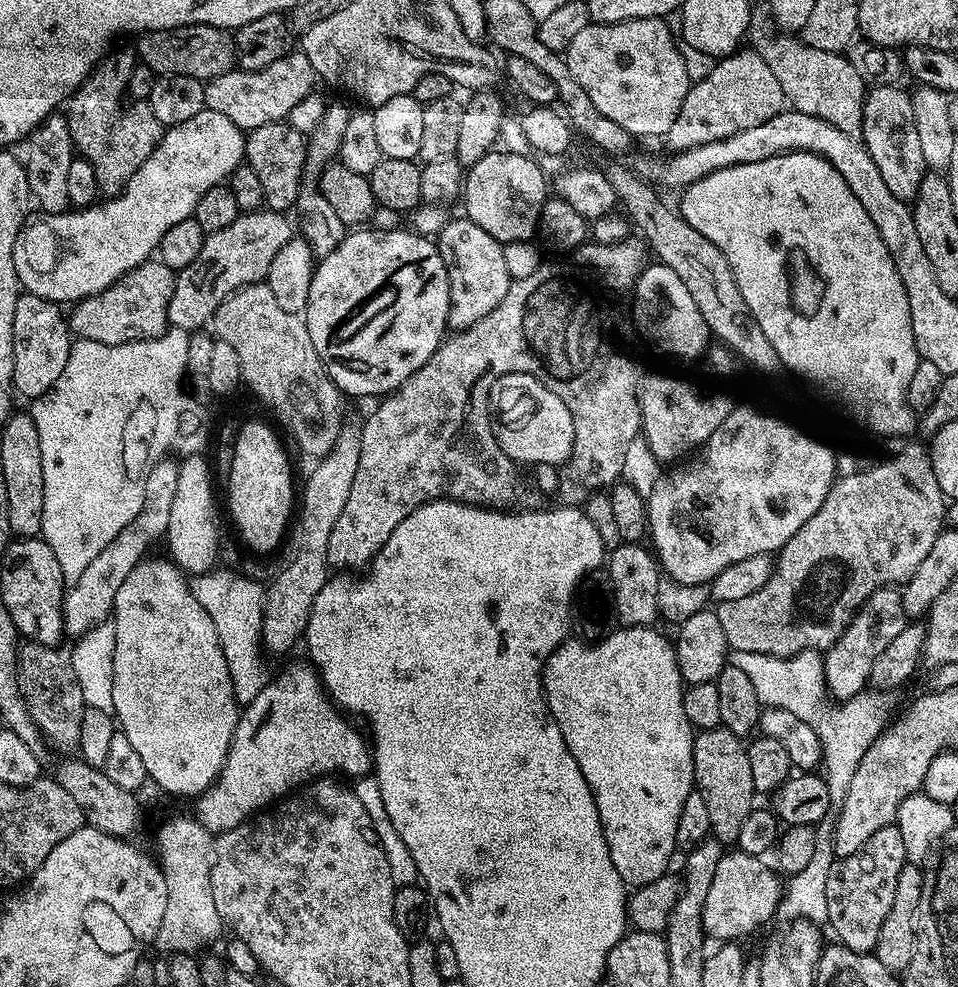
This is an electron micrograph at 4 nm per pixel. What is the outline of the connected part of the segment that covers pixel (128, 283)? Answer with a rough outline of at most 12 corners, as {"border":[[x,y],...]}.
{"border":[[149,258],[71,305],[73,337],[167,332],[176,272]]}

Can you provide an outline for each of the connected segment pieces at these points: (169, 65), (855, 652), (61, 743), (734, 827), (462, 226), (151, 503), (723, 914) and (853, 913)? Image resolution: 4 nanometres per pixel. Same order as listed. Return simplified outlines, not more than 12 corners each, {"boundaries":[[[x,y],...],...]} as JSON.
{"boundaries":[[[191,24],[134,44],[157,76],[205,82],[233,71],[226,28]],[[877,588],[823,653],[827,691],[865,691],[902,634],[902,598]],[[17,651],[21,693],[43,737],[68,752],[85,710],[71,659]],[[697,731],[694,788],[711,835],[735,845],[758,796],[745,741]],[[467,218],[438,233],[448,328],[474,326],[512,285],[504,244]],[[159,460],[142,510],[64,594],[64,631],[113,615],[118,588],[167,533],[179,463]],[[725,851],[706,906],[705,937],[736,942],[777,915],[782,876]],[[895,824],[826,878],[827,923],[844,947],[875,949],[906,842]]]}

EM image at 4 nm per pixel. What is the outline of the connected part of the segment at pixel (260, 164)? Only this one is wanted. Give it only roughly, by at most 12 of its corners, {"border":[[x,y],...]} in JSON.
{"border":[[287,122],[251,129],[244,160],[264,208],[291,213],[308,157]]}

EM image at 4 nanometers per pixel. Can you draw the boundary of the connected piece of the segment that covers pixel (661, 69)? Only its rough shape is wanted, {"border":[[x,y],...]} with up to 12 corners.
{"border":[[654,16],[590,22],[570,74],[633,138],[664,137],[690,87]]}

